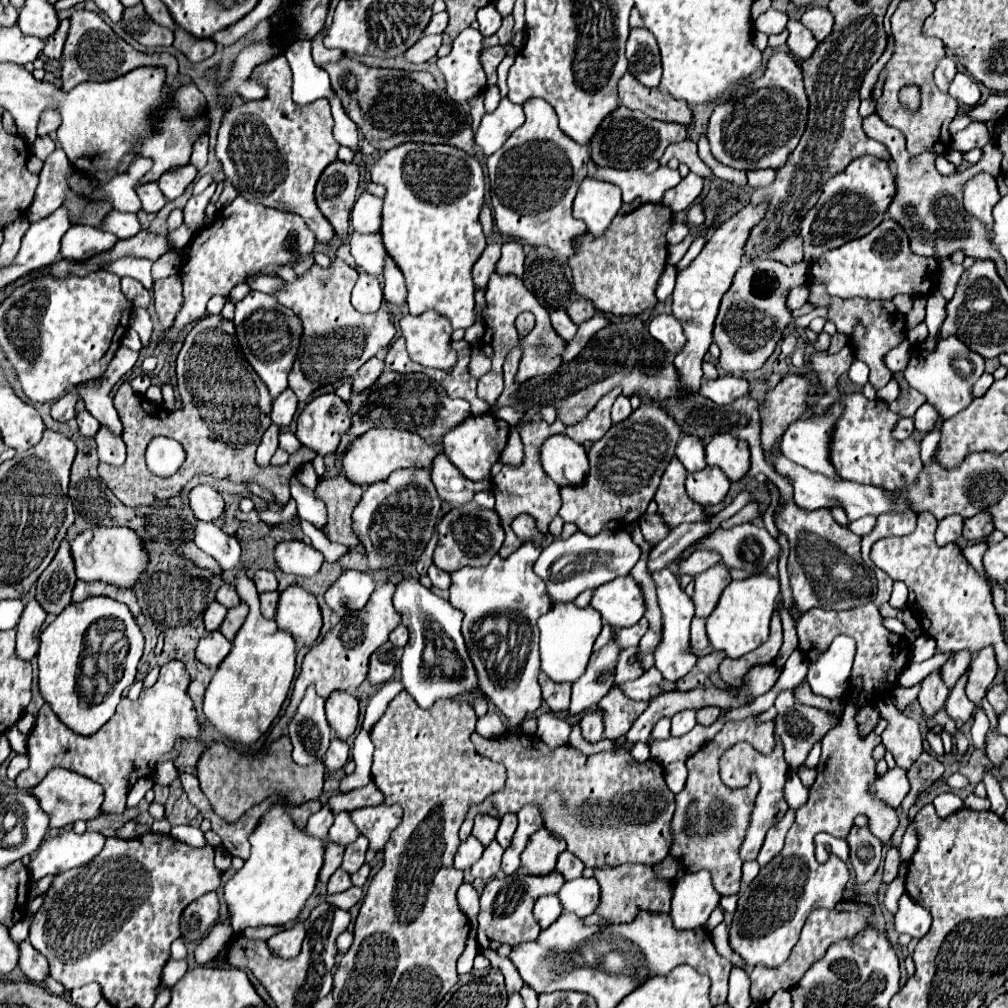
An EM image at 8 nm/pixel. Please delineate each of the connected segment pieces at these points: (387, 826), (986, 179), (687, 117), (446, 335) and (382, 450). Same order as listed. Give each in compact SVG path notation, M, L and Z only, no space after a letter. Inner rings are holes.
M378 804L378 806L366 806L350 812L352 822L360 830L360 834L368 836L368 848L380 852L390 838L390 832L400 824L402 818L402 806L400 804Z
M978 174L966 182L964 190L964 208L968 214L976 216L984 226L992 228L992 208L1000 200L996 180L990 174Z
M630 72L618 82L620 104L630 110L640 110L650 118L662 122L678 122L688 126L692 122L692 112L686 102L674 100L670 94L660 92L658 88L648 88L640 84Z
M432 310L422 316L406 314L400 320L400 326L408 354L414 362L440 370L450 370L454 366L456 352L450 348L452 326L444 316Z
M372 428L366 434L362 434L356 442L352 442L350 450L346 452L342 464L344 464L344 474L350 482L358 486L368 486L372 482L380 482L388 478L394 470L408 468L408 466L424 466L430 470L432 458L442 452L440 444L428 444L424 442L418 434L412 434L408 430L390 430L390 428Z

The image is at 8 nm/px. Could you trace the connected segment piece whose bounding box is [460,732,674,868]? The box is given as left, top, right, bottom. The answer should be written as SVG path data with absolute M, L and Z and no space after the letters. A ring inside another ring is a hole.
M472 732L472 742L478 754L490 758L492 762L500 762L506 766L508 780L506 790L486 798L482 804L472 806L468 812L462 828L460 840L470 836L472 820L476 814L492 814L502 818L508 812L518 812L524 804L534 802L542 816L544 826L566 840L568 850L576 854L586 866L600 868L600 866L620 866L626 862L640 862L640 864L656 864L668 856L668 848L672 842L670 834L670 820L674 814L674 792L668 788L664 780L664 768L656 760L636 762L628 752L596 752L596 754L582 754L570 744L548 748L540 738L520 732L520 734L502 734L496 738L484 738L478 732ZM562 800L566 800L566 808L562 808Z

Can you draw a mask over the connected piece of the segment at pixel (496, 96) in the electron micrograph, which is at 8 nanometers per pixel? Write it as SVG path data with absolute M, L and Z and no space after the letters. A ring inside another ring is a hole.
M490 86L486 92L484 92L484 106L486 106L486 112L494 112L498 102L500 102L500 90L498 86Z

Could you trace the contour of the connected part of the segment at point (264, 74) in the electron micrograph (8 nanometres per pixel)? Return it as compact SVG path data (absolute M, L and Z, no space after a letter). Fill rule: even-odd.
M284 56L256 66L254 78L266 86L266 96L260 100L234 98L234 104L222 116L216 156L222 162L224 174L246 200L300 214L316 240L330 244L336 232L314 200L318 176L336 160L340 148L332 136L330 102L326 98L306 106L292 102L292 70Z

